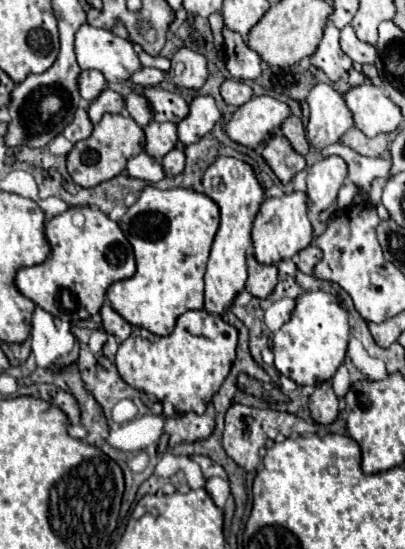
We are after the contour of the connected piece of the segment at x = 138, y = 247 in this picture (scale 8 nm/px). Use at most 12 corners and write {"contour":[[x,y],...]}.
{"contour":[[146,186],[120,220],[136,274],[106,298],[158,336],[204,306],[214,200]]}

